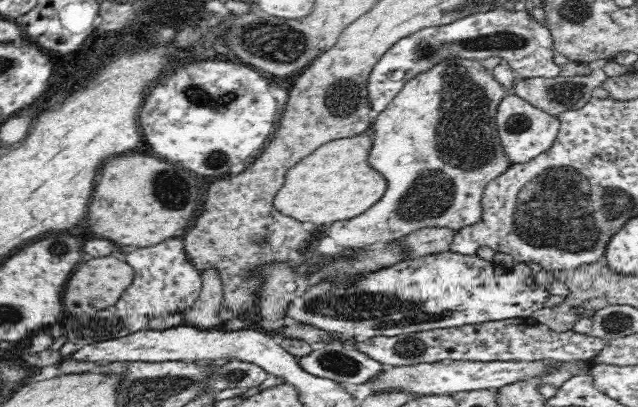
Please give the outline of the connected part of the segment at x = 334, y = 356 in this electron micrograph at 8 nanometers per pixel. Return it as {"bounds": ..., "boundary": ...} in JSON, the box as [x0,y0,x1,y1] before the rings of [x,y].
{"bounds":[298,343,384,385],"boundary":[[[342,343],[318,345],[308,356],[298,359],[298,365],[313,376],[342,385],[364,384],[384,371],[380,362]]]}

